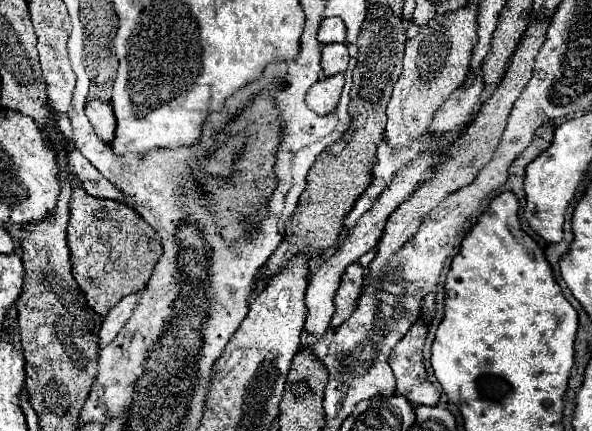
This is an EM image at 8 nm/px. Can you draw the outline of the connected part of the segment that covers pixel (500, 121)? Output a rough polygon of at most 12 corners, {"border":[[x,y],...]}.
{"border":[[550,18],[534,22],[448,162],[390,214],[366,284],[448,194],[490,162],[532,76]]}

